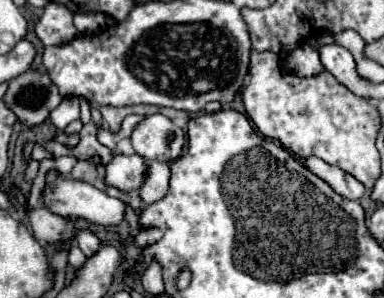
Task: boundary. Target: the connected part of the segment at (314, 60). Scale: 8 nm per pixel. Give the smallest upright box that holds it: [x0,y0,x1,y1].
[287,44,323,76]

